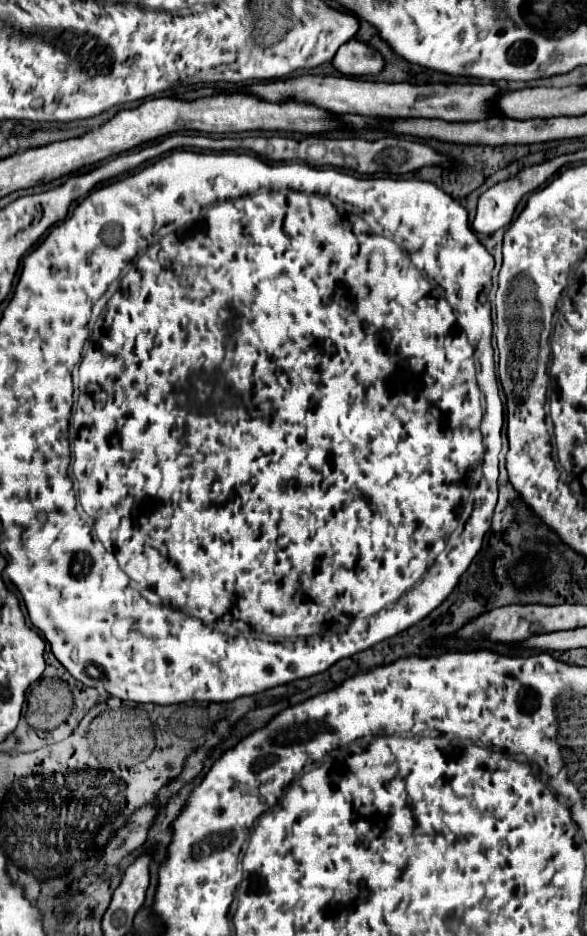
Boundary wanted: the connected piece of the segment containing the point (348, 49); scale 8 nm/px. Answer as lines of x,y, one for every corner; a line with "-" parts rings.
350,40
338,50
338,56
334,56
334,66
344,76
368,76
384,70
384,58
368,44

